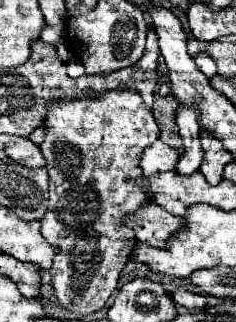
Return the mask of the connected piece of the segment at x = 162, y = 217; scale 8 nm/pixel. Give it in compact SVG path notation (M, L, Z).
M147 202L147 206L141 206L139 210L127 214L123 218L123 224L135 230L137 240L159 248L165 246L163 242L167 242L167 238L183 226L183 218L169 214L155 202Z

